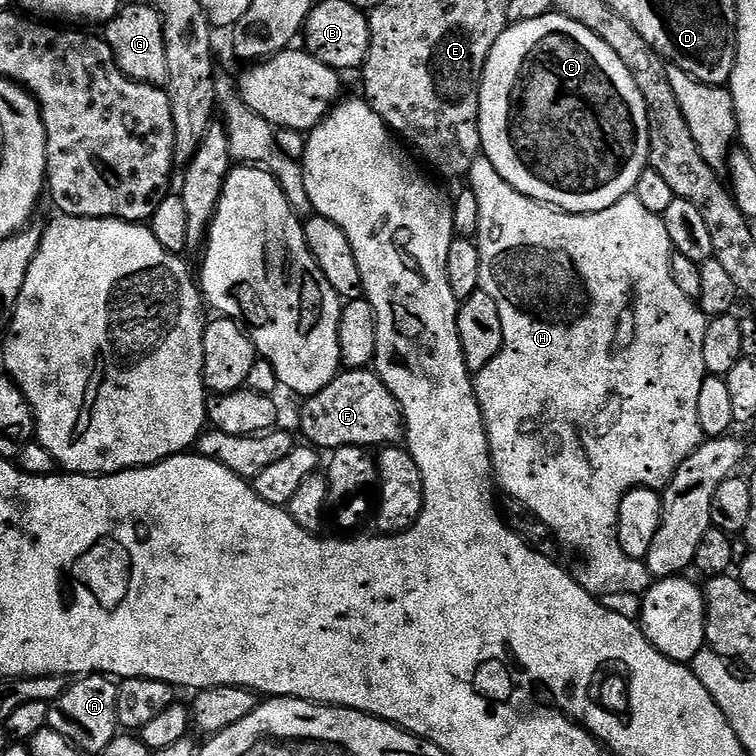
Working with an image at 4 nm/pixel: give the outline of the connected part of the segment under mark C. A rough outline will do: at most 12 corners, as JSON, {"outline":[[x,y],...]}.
{"outline":[[553,10],[509,24],[480,147],[524,196],[633,195],[648,115],[622,58]]}

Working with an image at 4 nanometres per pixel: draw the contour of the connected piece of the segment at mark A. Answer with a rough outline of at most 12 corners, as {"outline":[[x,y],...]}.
{"outline":[[103,674],[69,683],[48,727],[85,754],[118,734],[118,684]]}

